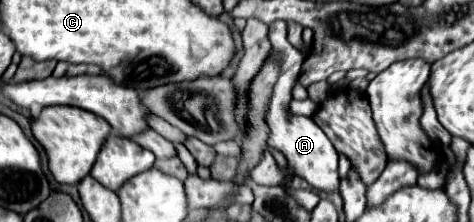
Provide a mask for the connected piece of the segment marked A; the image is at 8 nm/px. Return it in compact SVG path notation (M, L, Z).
M272 23L270 25L268 37L270 37L270 43L272 43L272 59L278 63L280 75L278 75L278 81L272 89L272 95L270 95L270 101L268 101L268 111L266 111L266 123L270 127L268 147L284 153L284 157L288 159L288 167L294 175L306 179L318 191L330 193L330 191L336 191L338 185L340 185L338 151L334 151L334 145L330 143L326 133L322 133L322 129L310 117L290 113L292 89L294 89L298 77L300 77L300 67L302 67L304 55L290 45L290 41L286 39L286 33L288 33L286 23Z

